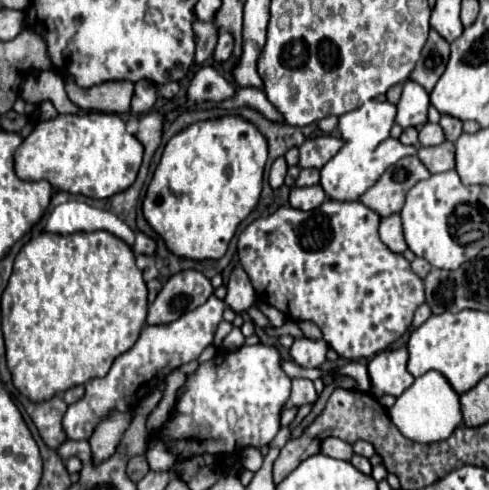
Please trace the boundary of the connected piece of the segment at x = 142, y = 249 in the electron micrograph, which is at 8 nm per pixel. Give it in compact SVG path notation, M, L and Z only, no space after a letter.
M135 232L135 244L133 250L139 254L153 254L155 252L155 242L147 238L143 232Z

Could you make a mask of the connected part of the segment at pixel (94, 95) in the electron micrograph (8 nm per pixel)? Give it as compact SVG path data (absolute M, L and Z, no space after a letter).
M65 76L65 92L73 104L83 110L97 110L97 112L113 112L123 114L129 110L131 96L133 96L133 82L127 80L111 80L107 84L97 84L95 88L79 88L71 76Z

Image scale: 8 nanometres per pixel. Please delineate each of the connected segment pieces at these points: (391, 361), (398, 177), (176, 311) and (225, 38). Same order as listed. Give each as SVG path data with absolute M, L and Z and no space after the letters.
M383 350L367 364L371 394L381 398L383 394L399 396L413 384L413 376L407 372L407 350Z
M405 156L397 164L393 164L373 188L369 188L361 202L375 210L379 216L391 216L401 212L405 204L405 194L421 180L427 180L431 172L423 166L417 156Z
M185 270L167 280L149 306L147 324L169 324L189 310L201 306L213 294L211 282L197 270Z
M219 32L219 42L217 42L217 48L215 48L215 60L223 62L231 56L233 52L233 36L229 32Z

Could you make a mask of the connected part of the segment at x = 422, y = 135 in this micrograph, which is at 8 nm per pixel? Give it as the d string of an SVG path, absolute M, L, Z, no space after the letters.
M427 122L419 132L419 146L435 146L435 144L441 144L443 140L445 140L445 136L443 136L443 128L439 124Z

